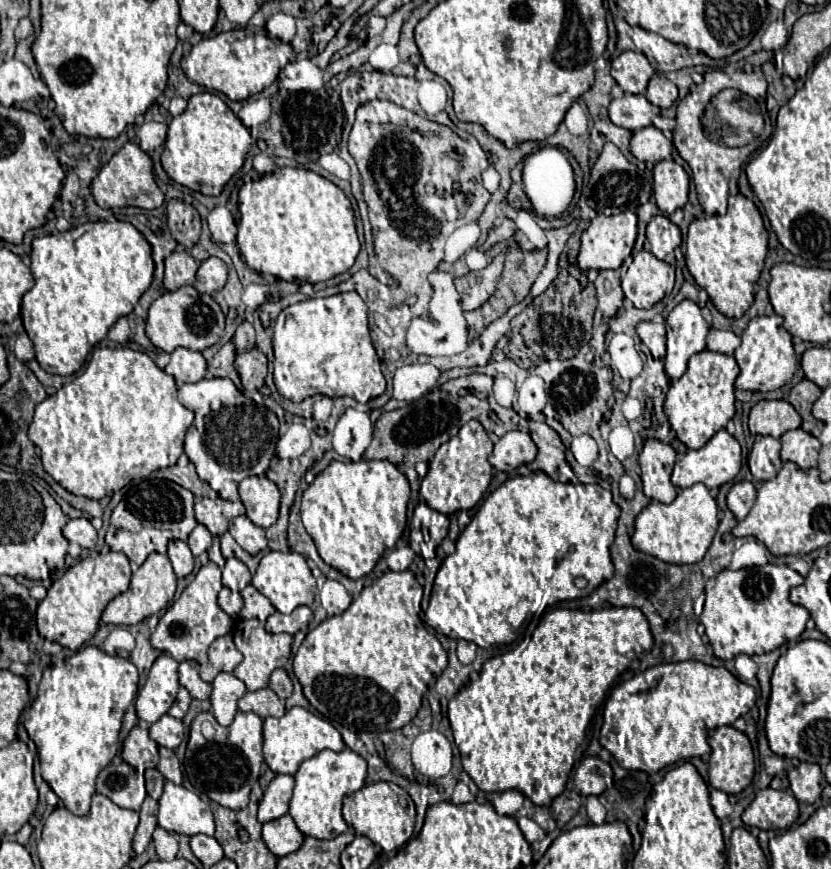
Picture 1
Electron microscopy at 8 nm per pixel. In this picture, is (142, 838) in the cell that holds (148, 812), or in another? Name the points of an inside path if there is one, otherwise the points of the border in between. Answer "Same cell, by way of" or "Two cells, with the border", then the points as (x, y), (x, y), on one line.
Same cell, by way of (143, 825)

